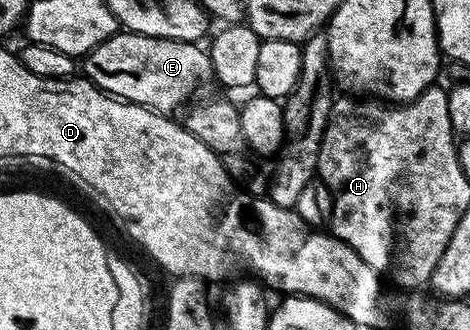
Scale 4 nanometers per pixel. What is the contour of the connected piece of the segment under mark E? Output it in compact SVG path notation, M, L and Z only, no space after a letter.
M118 30L83 57L82 72L100 91L117 100L140 104L161 114L176 114L172 112L178 111L180 107L183 109L197 95L196 87L203 80L213 79L208 53L200 47L199 43Z

